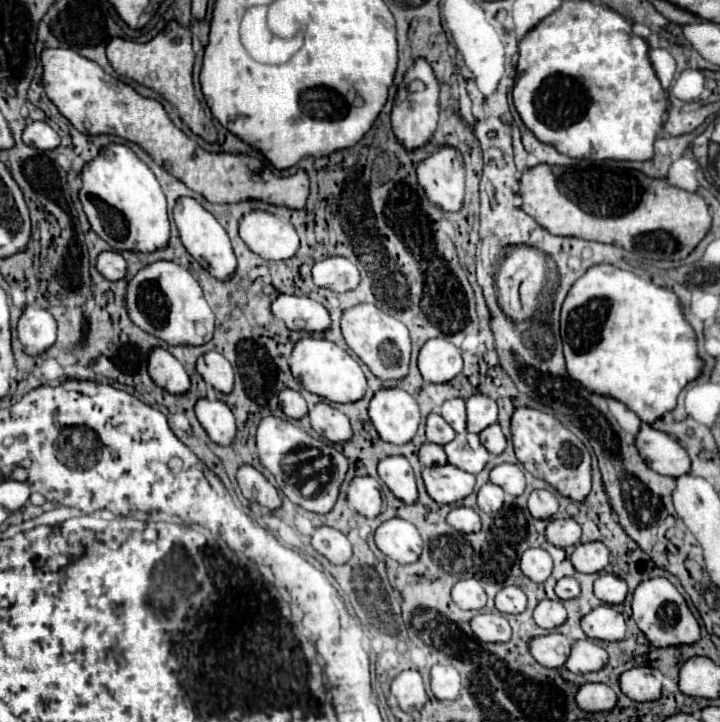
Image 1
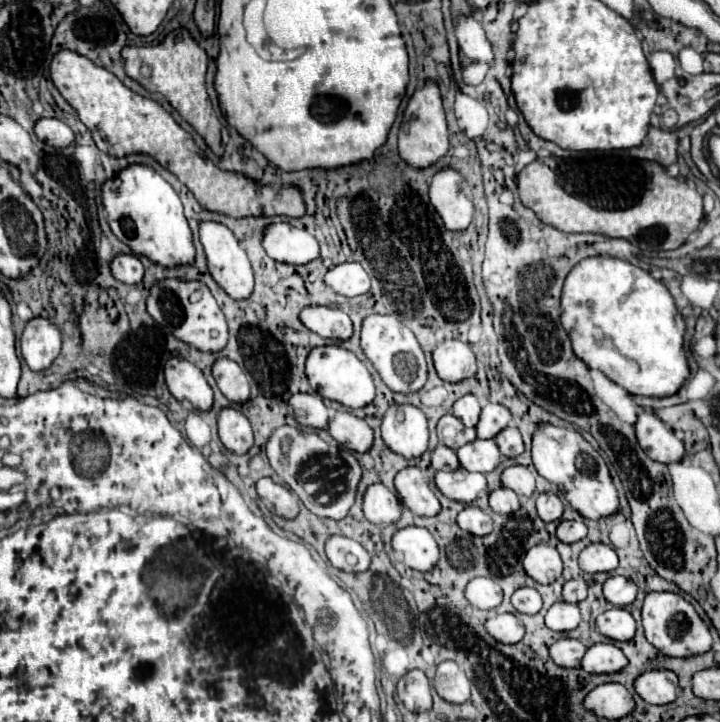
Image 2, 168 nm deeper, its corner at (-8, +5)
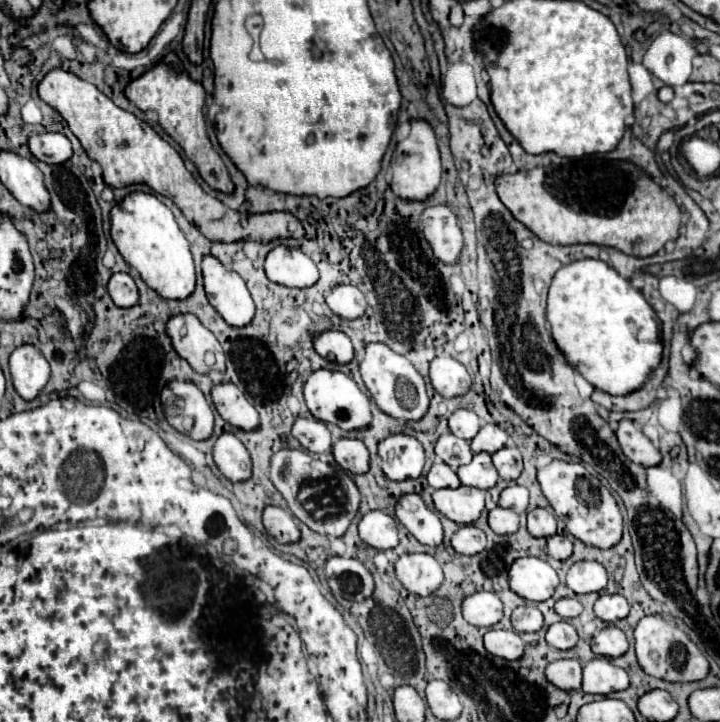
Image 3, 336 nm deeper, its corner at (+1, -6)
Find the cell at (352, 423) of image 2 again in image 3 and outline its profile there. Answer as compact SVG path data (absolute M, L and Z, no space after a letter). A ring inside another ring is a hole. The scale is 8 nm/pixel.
M339 438L333 444L333 456L341 468L353 474L365 474L369 470L369 452L361 440Z

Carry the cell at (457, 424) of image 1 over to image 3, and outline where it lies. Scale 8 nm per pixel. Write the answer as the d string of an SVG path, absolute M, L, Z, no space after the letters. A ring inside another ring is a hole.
M455 410L449 416L449 430L465 440L471 440L481 428L481 418L471 410Z

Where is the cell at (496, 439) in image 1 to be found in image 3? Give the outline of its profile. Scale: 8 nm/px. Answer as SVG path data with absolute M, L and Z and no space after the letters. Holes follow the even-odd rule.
M505 446L501 450L497 450L493 454L493 464L499 472L499 476L507 482L515 480L519 474L521 474L521 468L523 468L523 462L521 462L521 454L515 446Z

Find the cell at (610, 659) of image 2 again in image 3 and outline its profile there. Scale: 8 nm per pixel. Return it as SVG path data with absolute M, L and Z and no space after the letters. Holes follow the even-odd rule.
M593 658L583 666L583 692L607 696L617 690L629 688L629 676L623 668L615 666L609 658Z

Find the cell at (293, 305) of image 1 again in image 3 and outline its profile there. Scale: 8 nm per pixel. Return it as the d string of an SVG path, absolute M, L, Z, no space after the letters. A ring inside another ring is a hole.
M325 330L321 334L315 334L313 346L319 356L339 362L339 364L347 364L353 358L351 340L341 330Z

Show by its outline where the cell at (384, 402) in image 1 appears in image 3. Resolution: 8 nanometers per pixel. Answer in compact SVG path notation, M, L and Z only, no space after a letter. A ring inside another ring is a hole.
M391 434L379 442L381 468L389 480L419 478L425 462L421 442L411 434Z

